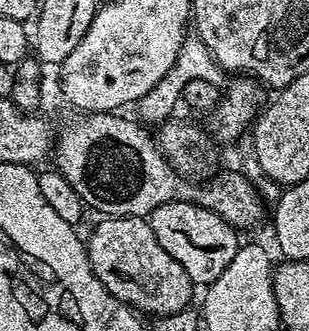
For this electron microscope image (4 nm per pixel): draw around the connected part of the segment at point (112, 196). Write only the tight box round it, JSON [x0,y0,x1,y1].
[55,112,267,230]

